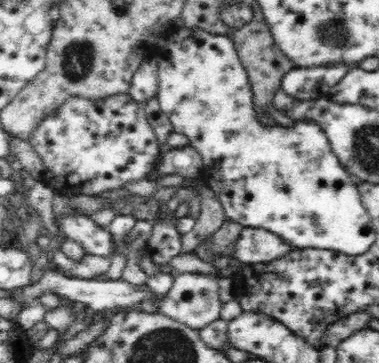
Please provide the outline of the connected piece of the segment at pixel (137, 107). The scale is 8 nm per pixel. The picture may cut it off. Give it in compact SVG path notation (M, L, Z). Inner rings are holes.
M128 93L112 96L112 100L104 100L104 104L84 104L84 100L72 100L64 112L44 116L44 128L40 128L40 132L32 132L32 140L28 140L28 143L44 161L43 173L38 179L63 196L68 192L96 196L123 187L132 180L155 178L151 172L155 169L163 148L148 122L143 104L136 102Z

